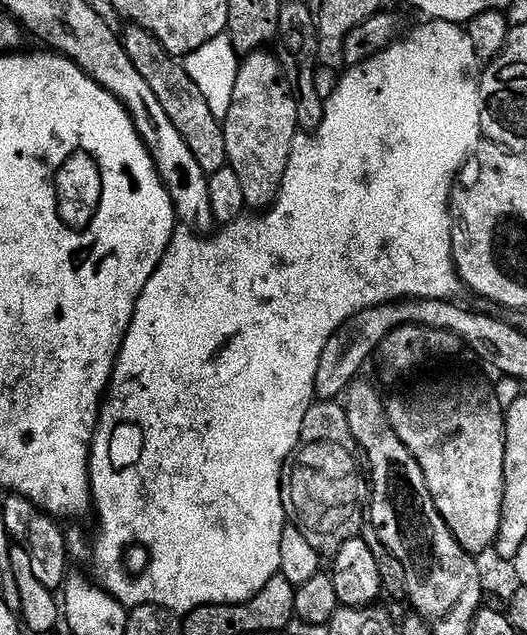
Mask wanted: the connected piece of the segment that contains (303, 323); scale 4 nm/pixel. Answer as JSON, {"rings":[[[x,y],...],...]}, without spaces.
{"rings":[[[439,19],[426,21],[423,24],[423,27],[414,27],[410,32],[407,30],[405,32],[405,35],[407,34],[406,39],[405,35],[395,39],[391,47],[376,53],[376,57],[349,68],[341,76],[336,93],[333,93],[330,99],[325,100],[324,121],[313,133],[299,133],[294,139],[294,148],[290,154],[286,176],[282,179],[277,200],[269,210],[265,213],[246,213],[250,215],[236,220],[235,223],[228,224],[222,232],[219,230],[209,237],[203,237],[190,229],[175,230],[174,236],[170,239],[170,248],[166,250],[166,255],[160,261],[156,273],[152,273],[148,285],[144,285],[144,293],[138,299],[130,328],[125,341],[122,343],[122,352],[118,355],[118,363],[114,367],[114,376],[110,379],[110,386],[104,396],[104,402],[98,417],[98,430],[95,431],[94,441],[90,446],[90,494],[93,510],[95,512],[98,510],[99,527],[98,536],[94,539],[95,576],[93,575],[93,578],[103,591],[107,591],[113,599],[120,601],[123,607],[133,609],[152,605],[162,607],[179,617],[185,617],[201,607],[224,605],[225,603],[246,603],[249,599],[254,599],[256,593],[260,593],[260,589],[264,589],[264,585],[268,585],[268,581],[272,581],[272,577],[280,572],[280,537],[288,525],[288,513],[282,504],[282,468],[285,467],[286,460],[300,446],[304,417],[310,406],[316,401],[314,393],[316,369],[320,369],[320,357],[324,353],[328,341],[351,317],[369,307],[380,307],[384,303],[409,301],[411,299],[448,299],[454,301],[459,298],[458,294],[464,291],[464,284],[459,276],[456,262],[456,227],[452,222],[452,196],[454,184],[458,174],[462,172],[463,165],[470,160],[470,156],[473,155],[474,150],[478,148],[478,144],[483,142],[484,139],[482,133],[482,84],[480,82],[484,63],[483,60],[479,59],[476,53],[476,45],[472,45],[472,37],[463,24],[449,23]]]}

